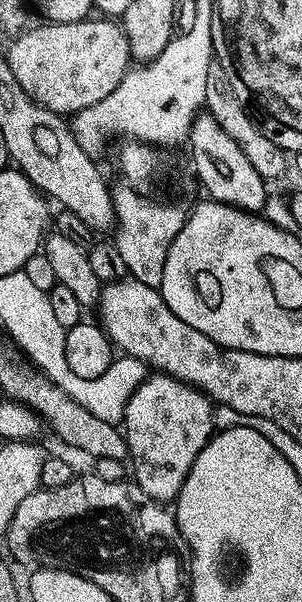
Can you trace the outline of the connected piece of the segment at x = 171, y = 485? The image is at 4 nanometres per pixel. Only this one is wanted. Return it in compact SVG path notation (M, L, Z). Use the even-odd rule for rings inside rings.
M154 373L147 376L144 381L140 382L139 385L134 388L134 394L128 399L126 405L124 434L129 449L129 460L131 462L134 460L134 469L132 465L132 477L134 475L133 480L154 501L161 501L163 503L173 502L175 498L177 498L180 490L182 490L182 485L186 482L186 476L192 467L192 463L196 459L196 455L200 455L200 451L208 444L214 432L214 405L201 389L195 388L193 385L186 385L185 382L179 381L169 374Z

